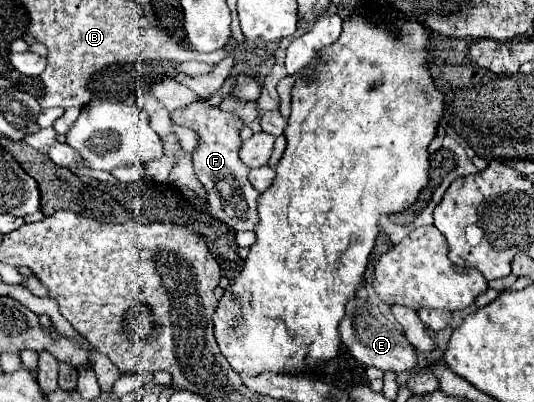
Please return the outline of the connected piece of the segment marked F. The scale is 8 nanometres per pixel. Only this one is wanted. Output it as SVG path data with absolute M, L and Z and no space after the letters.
M196 100L180 110L174 110L170 116L176 124L188 126L198 134L198 144L192 152L192 162L196 178L206 188L210 214L220 218L234 230L254 230L258 222L258 192L248 182L248 166L238 158L238 150L242 144L238 132L244 122L234 112L224 112L218 106L208 106L204 100Z

